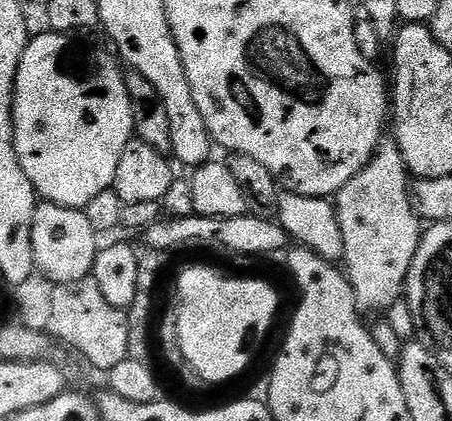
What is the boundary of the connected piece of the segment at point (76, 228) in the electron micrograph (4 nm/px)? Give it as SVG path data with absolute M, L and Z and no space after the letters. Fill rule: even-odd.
M40 202L33 213L33 253L35 254L35 265L38 274L48 275L52 284L76 283L90 276L93 269L95 254L98 253L101 243L97 241L97 233L93 225L89 225L89 217L86 210L74 207L62 207L56 203Z

